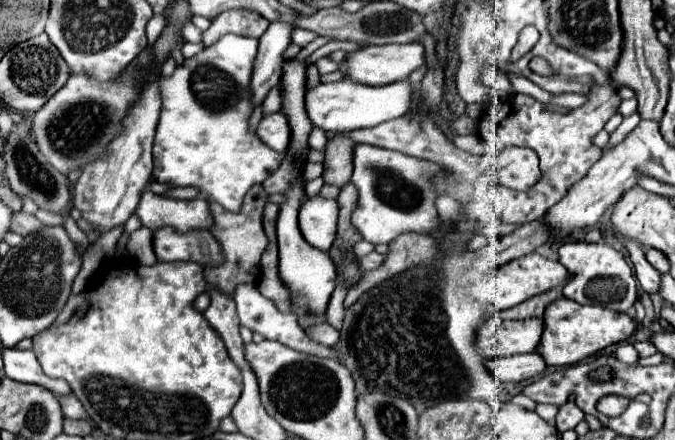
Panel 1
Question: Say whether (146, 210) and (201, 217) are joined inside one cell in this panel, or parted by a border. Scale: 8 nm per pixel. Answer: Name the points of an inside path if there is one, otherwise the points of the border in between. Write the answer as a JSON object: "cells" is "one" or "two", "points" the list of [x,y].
{"cells":"one","points":[[173,210]]}

